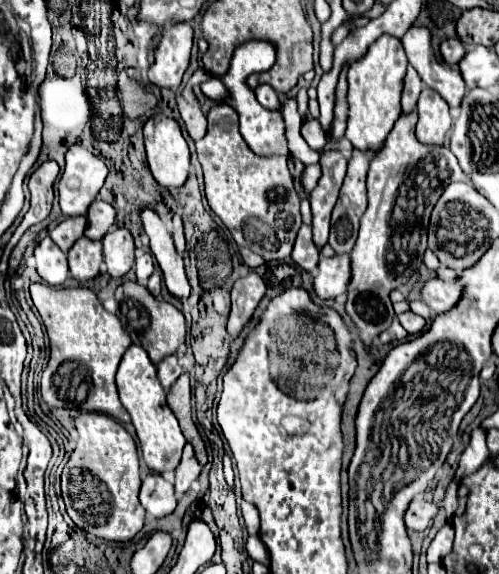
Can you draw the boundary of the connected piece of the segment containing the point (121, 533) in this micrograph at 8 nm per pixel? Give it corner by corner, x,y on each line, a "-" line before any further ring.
88,411
80,413
76,417
76,429
80,437
68,463
72,467
86,467
90,473
102,479
108,491
112,493
112,511
106,523
102,527
96,525
96,529
92,529
90,533
106,541
134,539
134,535
144,527
144,507
140,505
138,498
142,479
140,479
138,451
134,439
114,417
104,413
88,413

